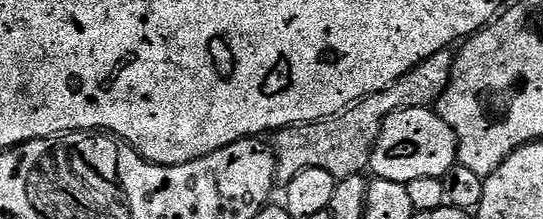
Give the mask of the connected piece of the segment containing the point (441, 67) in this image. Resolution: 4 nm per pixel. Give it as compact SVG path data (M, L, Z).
M449 51L438 52L432 58L420 62L402 79L388 86L380 94L365 96L353 108L329 120L317 120L311 124L297 124L291 128L279 128L272 136L274 156L278 160L278 184L292 182L300 170L328 170L334 179L361 176L369 169L372 150L380 138L382 121L394 112L405 108L430 108L450 84L450 69L454 67L454 56Z

